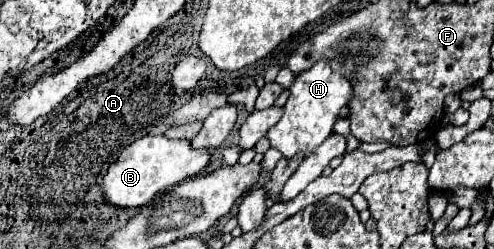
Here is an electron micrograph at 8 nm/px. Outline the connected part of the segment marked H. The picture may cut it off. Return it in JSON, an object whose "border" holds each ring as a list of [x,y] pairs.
{"border":[[[317,61],[311,69],[297,73],[293,85],[289,87],[289,99],[283,107],[285,113],[281,121],[267,131],[271,147],[279,149],[283,157],[293,157],[299,151],[311,155],[315,147],[321,145],[333,133],[335,119],[341,107],[347,105],[349,97],[351,97],[351,83],[341,73],[333,73],[329,61]]]}

